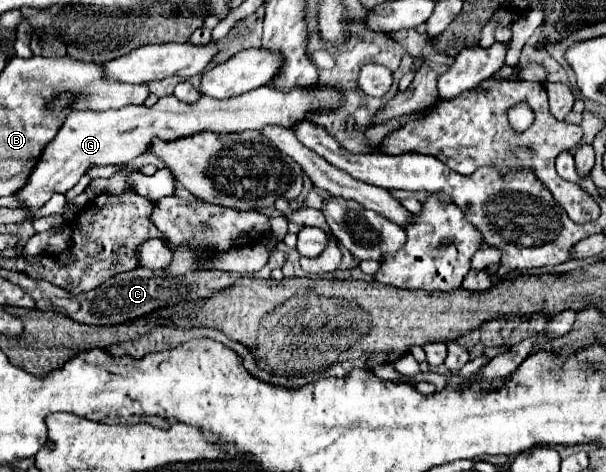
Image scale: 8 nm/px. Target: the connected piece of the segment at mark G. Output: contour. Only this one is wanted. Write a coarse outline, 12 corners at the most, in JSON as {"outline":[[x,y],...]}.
{"outline":[[262,86],[192,104],[72,112],[44,148],[28,210],[88,168],[128,164],[156,138],[292,128],[342,90]]}

